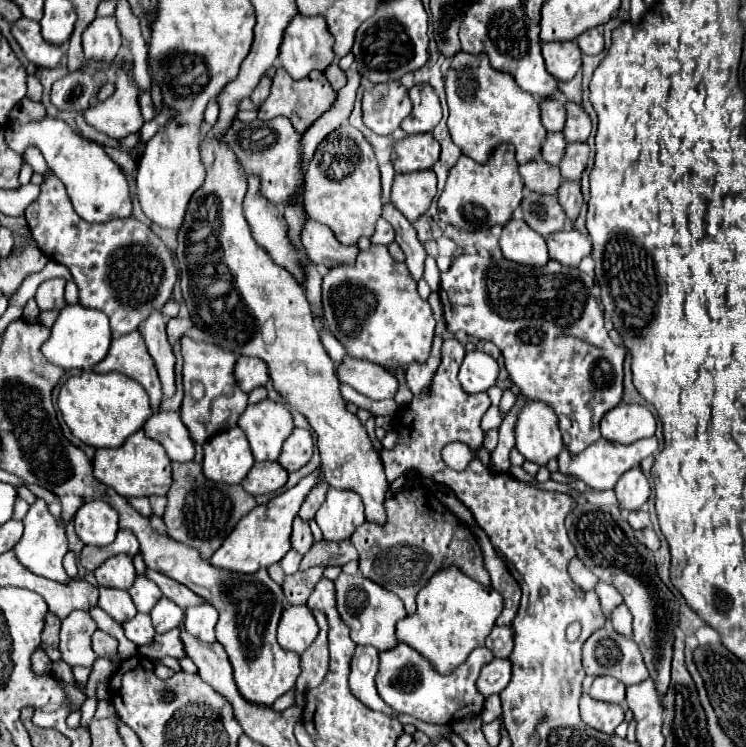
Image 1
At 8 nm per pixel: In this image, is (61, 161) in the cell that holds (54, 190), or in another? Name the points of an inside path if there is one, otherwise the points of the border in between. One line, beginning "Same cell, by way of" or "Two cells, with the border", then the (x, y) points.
Two cells, with the border (22, 155), (29, 148), (39, 149), (50, 169), (65, 185), (68, 197), (76, 213), (84, 221), (103, 223), (112, 219), (130, 216)

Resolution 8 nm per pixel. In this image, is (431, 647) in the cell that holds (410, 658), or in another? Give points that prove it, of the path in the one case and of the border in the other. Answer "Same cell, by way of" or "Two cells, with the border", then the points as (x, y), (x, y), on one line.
Two cells, with the border (397, 642), (405, 641), (410, 647), (417, 649), (434, 664), (434, 667), (442, 675), (453, 673), (460, 665), (467, 661), (471, 653)

